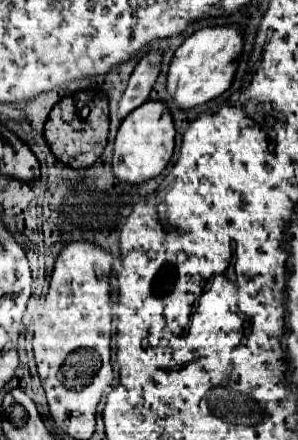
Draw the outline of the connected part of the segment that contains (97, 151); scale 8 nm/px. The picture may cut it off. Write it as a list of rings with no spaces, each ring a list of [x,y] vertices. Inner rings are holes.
[[[88,88],[88,90],[80,90],[76,94],[62,98],[52,108],[48,122],[46,122],[46,128],[44,128],[46,130],[44,134],[46,134],[46,140],[58,160],[62,160],[64,164],[68,164],[72,168],[88,168],[104,152],[104,146],[108,142],[108,124],[110,124],[108,98],[100,90]],[[84,104],[90,106],[90,114],[86,120],[80,120],[76,108],[82,108]]]

